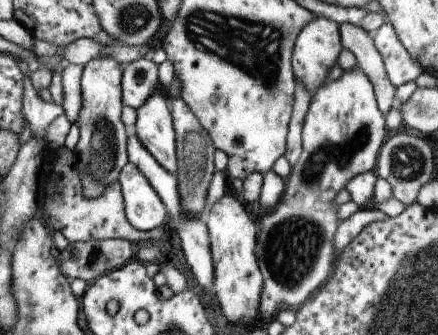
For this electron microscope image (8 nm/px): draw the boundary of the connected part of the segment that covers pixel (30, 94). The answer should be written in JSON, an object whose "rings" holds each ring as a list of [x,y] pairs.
{"rings":[[[24,70],[26,72],[26,94],[24,94],[24,116],[32,128],[32,136],[34,138],[40,138],[40,140],[46,140],[48,136],[48,126],[66,114],[64,106],[60,104],[54,104],[54,102],[44,102],[40,96],[38,96],[38,88],[36,84],[32,82],[32,74],[28,74],[30,70]]]}

